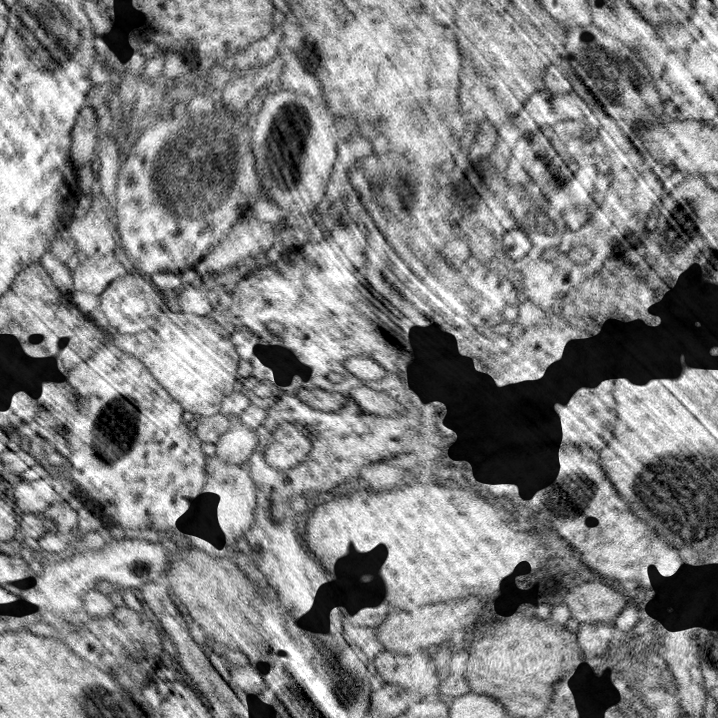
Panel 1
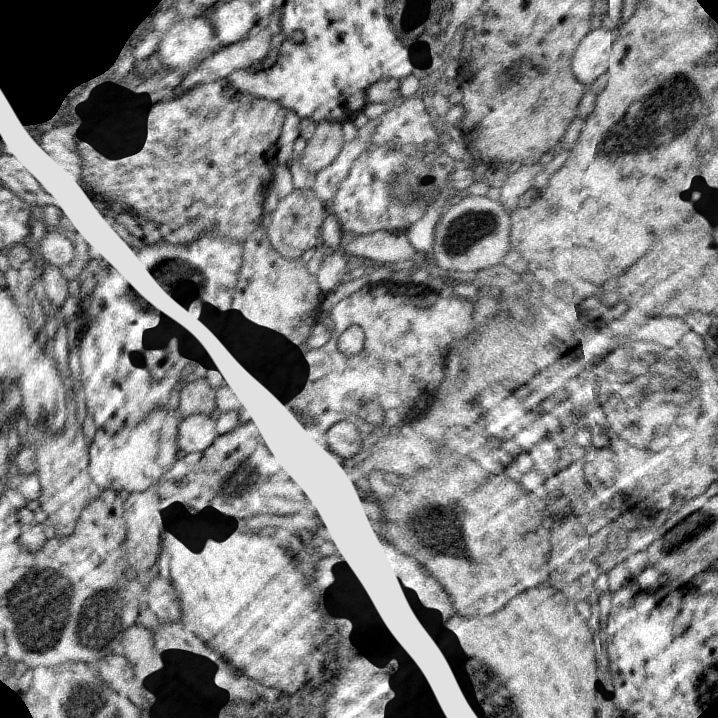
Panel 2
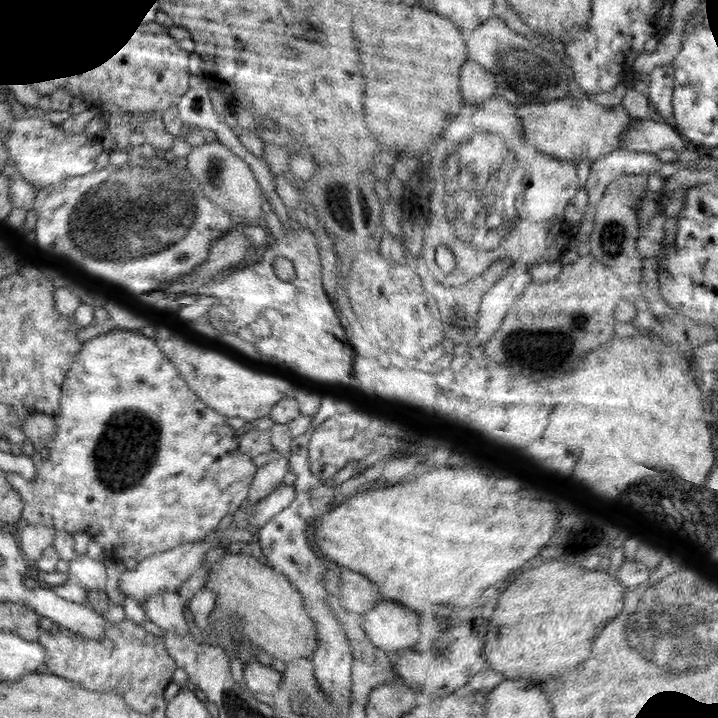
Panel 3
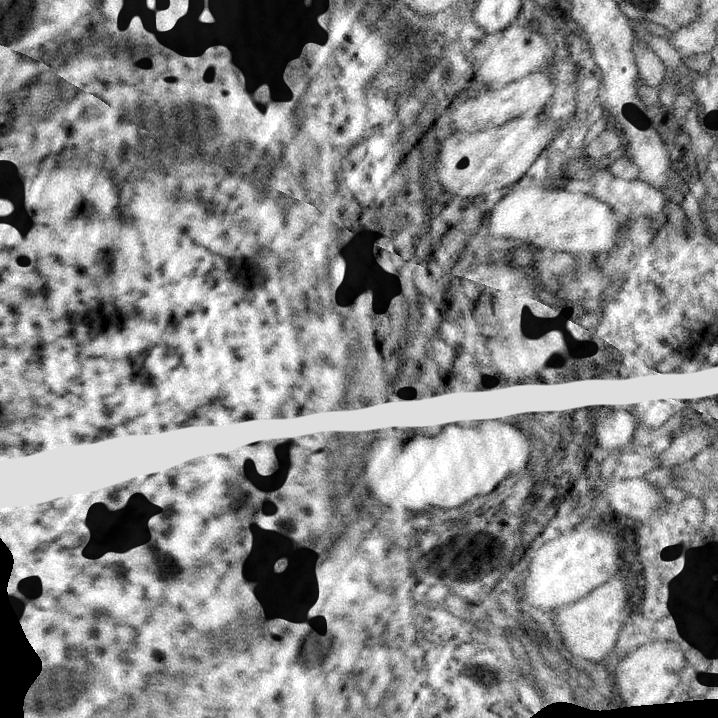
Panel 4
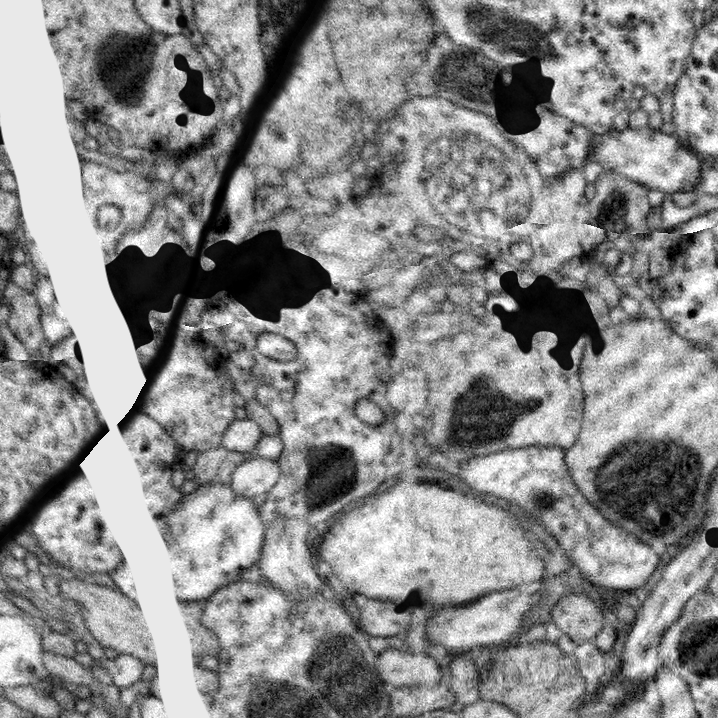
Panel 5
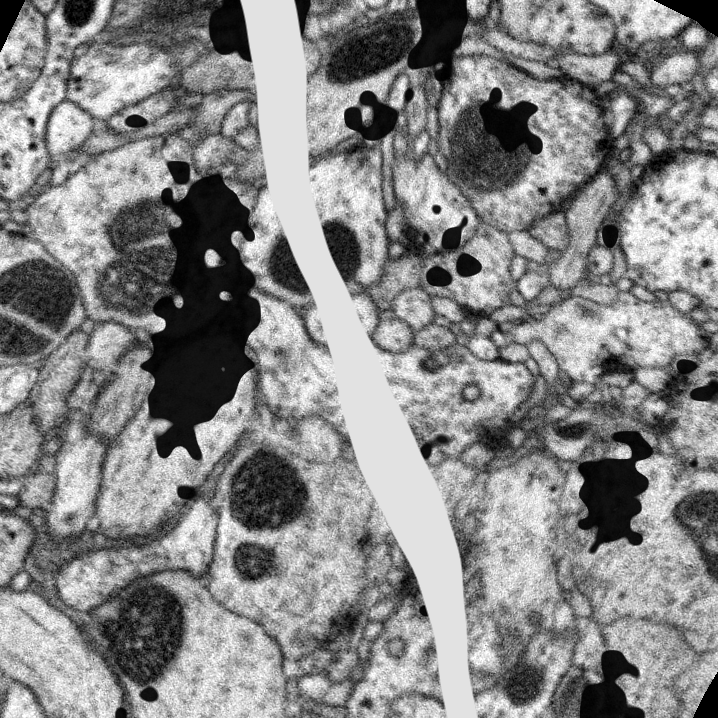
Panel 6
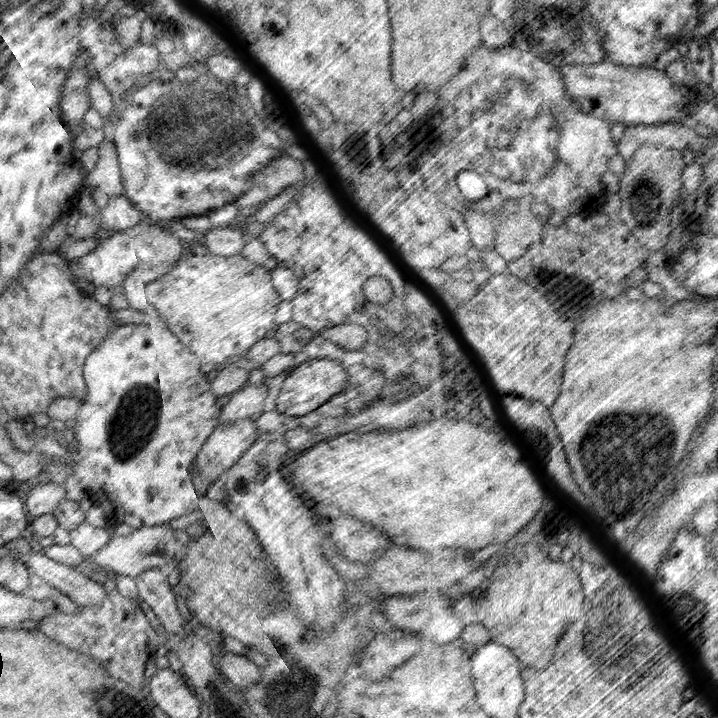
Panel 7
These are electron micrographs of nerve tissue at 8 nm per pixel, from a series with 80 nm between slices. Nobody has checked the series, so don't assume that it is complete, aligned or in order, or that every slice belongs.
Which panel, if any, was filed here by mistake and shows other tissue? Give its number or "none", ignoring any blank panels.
4

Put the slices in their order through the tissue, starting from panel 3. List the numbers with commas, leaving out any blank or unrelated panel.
3, 7, 1, 2, 5, 6

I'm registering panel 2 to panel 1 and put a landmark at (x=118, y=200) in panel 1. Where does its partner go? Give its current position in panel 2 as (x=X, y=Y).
(x=361, y=147)

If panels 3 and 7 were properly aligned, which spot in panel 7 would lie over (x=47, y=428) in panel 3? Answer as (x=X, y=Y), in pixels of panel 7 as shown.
(x=68, y=405)

